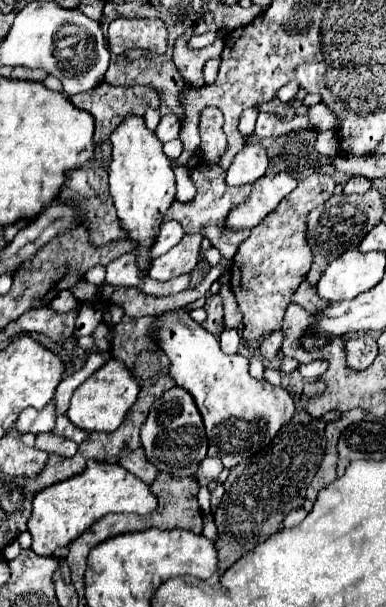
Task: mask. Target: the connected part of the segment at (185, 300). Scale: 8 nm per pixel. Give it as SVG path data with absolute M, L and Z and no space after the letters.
M218 264L214 268L210 268L210 272L204 276L204 280L200 282L200 286L196 288L188 288L184 292L166 296L166 298L156 298L156 296L148 296L144 292L140 292L138 288L114 288L110 302L120 306L124 310L124 314L132 316L132 318L140 318L140 316L158 316L166 310L174 310L174 308L184 308L192 302L196 302L198 298L202 298L206 294L206 290L210 290L210 284L214 280L218 280L224 272L224 266Z

